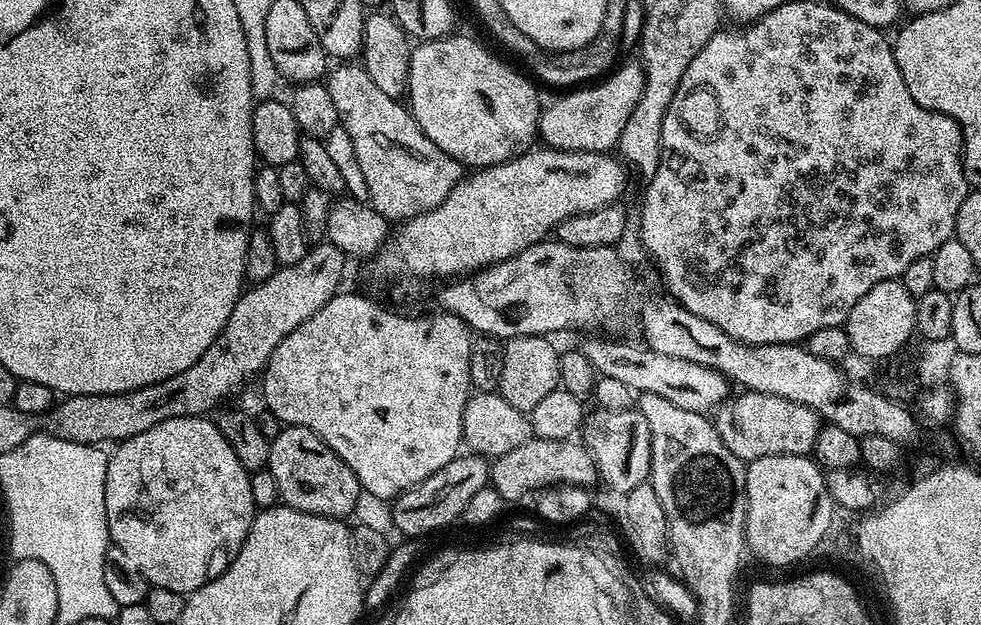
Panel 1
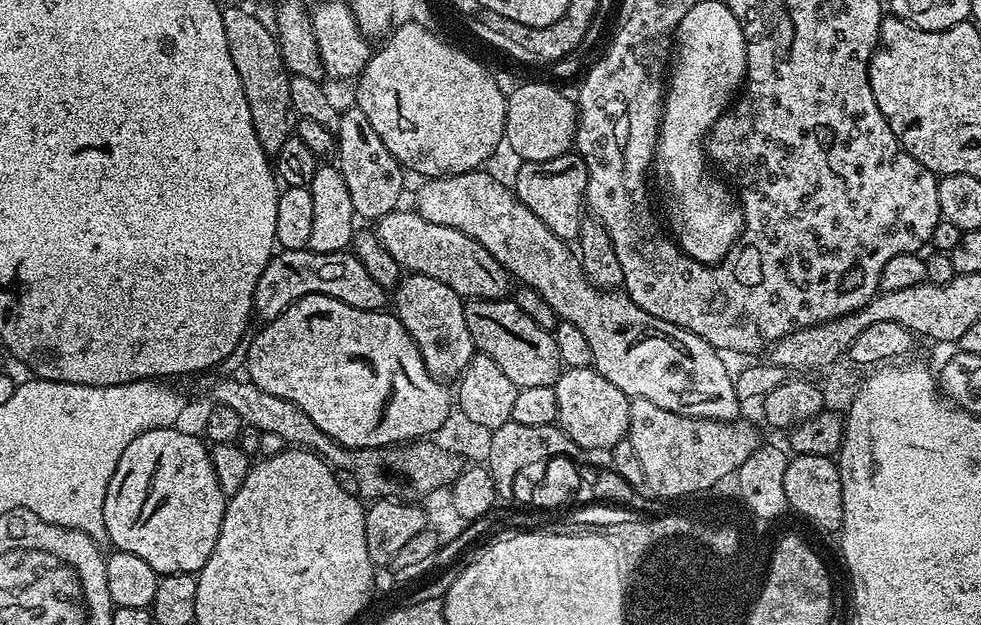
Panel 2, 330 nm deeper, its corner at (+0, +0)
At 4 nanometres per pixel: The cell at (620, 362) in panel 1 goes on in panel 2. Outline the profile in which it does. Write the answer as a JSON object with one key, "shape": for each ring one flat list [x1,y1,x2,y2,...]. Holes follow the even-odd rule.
{"shape":[[415,210,404,211,391,212,375,221,374,231,390,258,394,258,405,273,417,272,426,274,426,278,438,278,438,282,446,282,450,290,468,300,503,300,509,295,509,274,486,246,462,234,462,230,426,222]]}

